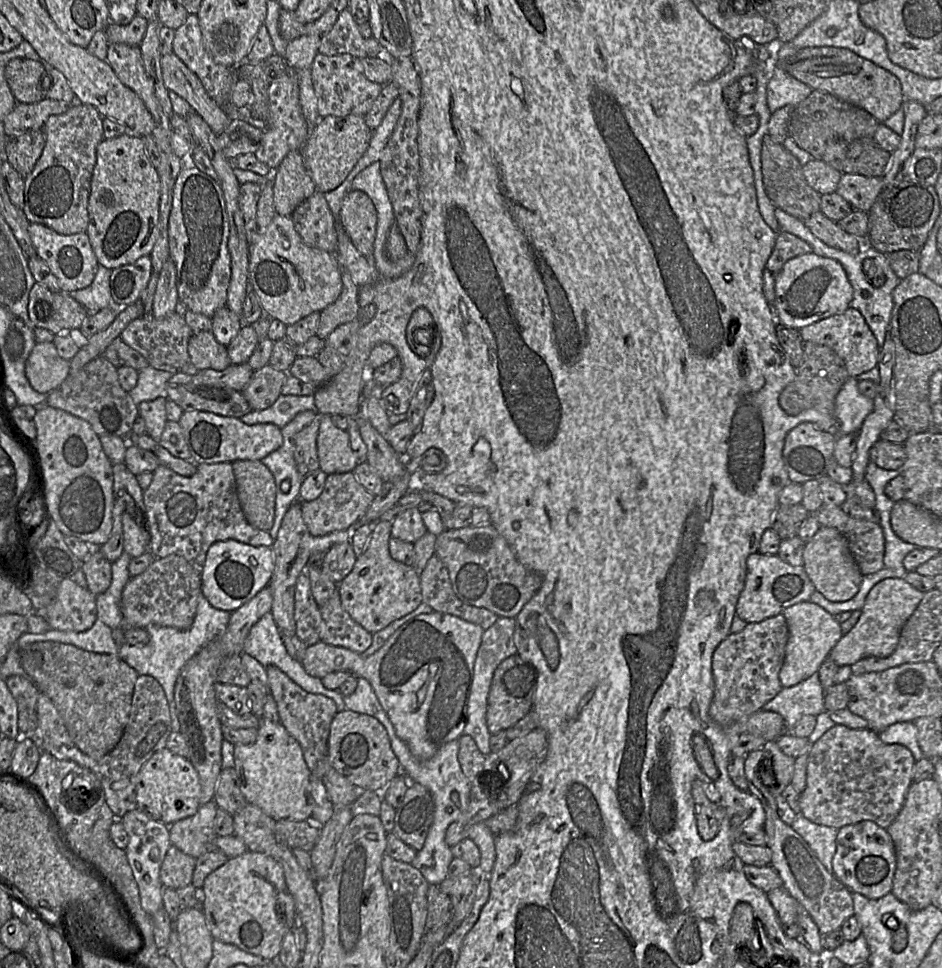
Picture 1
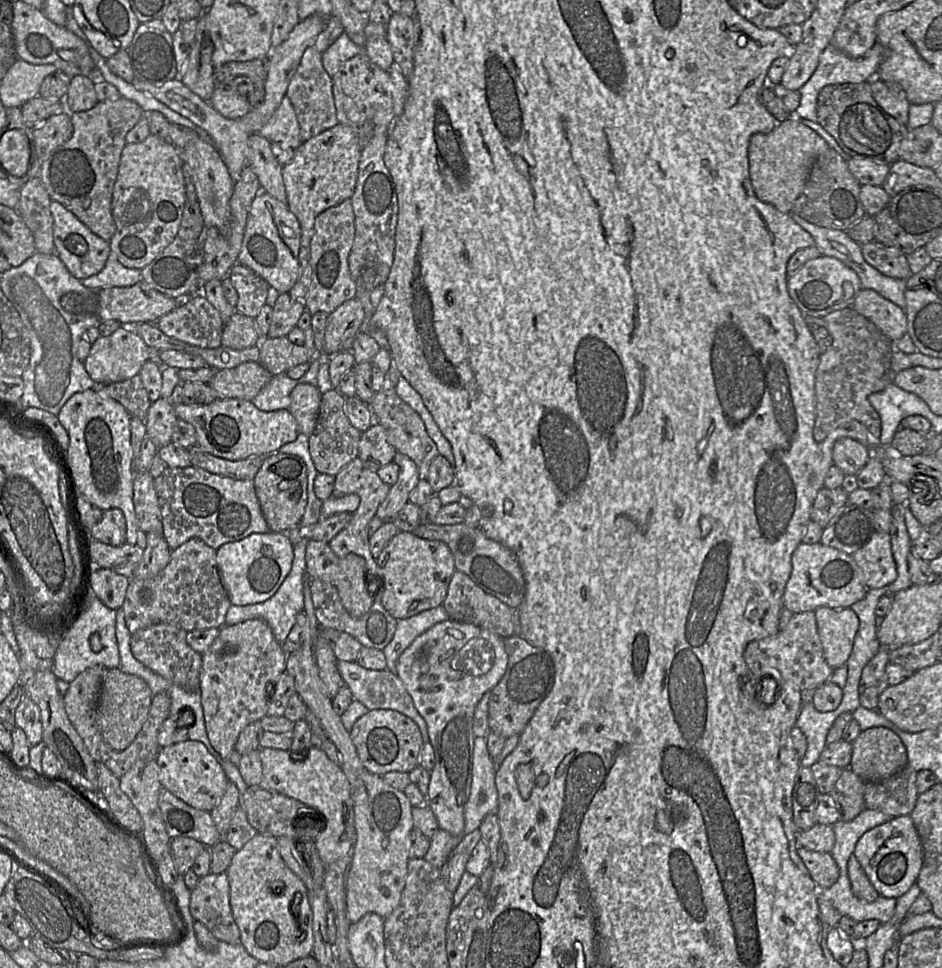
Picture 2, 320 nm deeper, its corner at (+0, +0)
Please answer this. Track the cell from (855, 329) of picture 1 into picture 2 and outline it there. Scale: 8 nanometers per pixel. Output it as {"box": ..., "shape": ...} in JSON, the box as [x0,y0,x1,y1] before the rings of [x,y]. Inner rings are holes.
{"box":[852,288,907,342],"shape":[[[862,288],[852,308],[872,322],[891,342],[907,333],[905,310],[874,290]]]}

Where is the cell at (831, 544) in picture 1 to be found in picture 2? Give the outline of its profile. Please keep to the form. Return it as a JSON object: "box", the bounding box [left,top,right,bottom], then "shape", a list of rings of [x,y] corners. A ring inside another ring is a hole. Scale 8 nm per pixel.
{"box":[851,531,897,589],"shape":[[[876,531],[860,549],[851,554],[868,589],[878,589],[897,578],[896,563],[888,532]]]}

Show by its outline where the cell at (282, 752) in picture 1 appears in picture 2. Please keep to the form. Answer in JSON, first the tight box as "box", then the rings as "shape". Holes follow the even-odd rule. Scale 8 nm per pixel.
{"box":[260,746,356,866],"shape":[[[312,746],[302,761],[294,761],[289,751],[261,748],[262,780],[260,787],[275,791],[317,810],[323,819],[323,829],[315,846],[324,866],[353,851],[356,841],[351,785],[341,766],[332,762],[319,746]]]}

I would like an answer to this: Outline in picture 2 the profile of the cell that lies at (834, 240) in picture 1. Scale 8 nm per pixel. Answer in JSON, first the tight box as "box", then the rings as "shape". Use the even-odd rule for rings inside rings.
{"box":[861,241,910,280],"shape":[[[872,241],[861,245],[864,259],[882,274],[907,280],[910,275],[910,268],[906,255],[886,248],[882,244]]]}

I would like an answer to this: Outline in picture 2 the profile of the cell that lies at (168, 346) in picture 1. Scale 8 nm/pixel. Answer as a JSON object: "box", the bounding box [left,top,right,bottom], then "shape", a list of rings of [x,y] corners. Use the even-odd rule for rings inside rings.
{"box":[155,293,225,348],"shape":[[[197,293],[183,299],[178,307],[160,317],[155,324],[167,336],[176,338],[192,346],[218,348],[222,345],[221,339],[225,324],[219,311],[202,293]]]}

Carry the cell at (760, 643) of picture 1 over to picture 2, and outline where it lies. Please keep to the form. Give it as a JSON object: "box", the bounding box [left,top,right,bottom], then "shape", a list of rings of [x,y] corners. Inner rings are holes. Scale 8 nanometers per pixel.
{"box":[743,611,834,692],"shape":[[[814,611],[795,613],[786,627],[776,635],[749,642],[743,657],[748,669],[757,679],[772,677],[780,689],[782,684],[789,684],[802,692],[813,692],[828,681],[834,671],[824,658]]]}

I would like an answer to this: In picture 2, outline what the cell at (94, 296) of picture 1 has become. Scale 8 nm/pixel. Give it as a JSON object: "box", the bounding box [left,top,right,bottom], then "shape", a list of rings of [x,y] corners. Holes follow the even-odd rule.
{"box":[81,252,141,290],"shape":[[[110,252],[104,268],[99,273],[81,280],[81,282],[91,290],[98,290],[101,288],[133,286],[141,279],[140,269],[126,268],[119,262],[117,256]]]}

